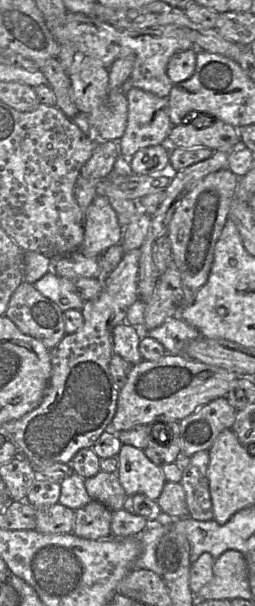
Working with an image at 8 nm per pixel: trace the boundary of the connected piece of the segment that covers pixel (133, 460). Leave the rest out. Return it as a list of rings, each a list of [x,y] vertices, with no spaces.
[[[122,444],[117,457],[117,476],[126,495],[144,494],[156,501],[167,482],[161,466],[152,462],[144,450],[132,445]]]

